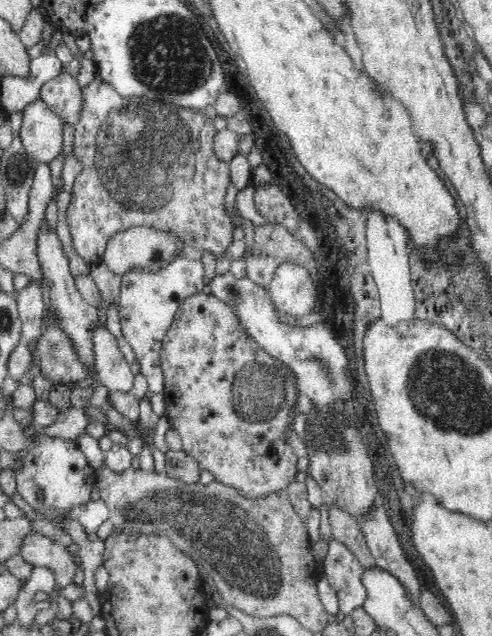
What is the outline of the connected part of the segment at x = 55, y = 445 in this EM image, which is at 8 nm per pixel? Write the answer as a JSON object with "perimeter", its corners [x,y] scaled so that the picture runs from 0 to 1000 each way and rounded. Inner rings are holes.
{"perimeter":[[[85,682],[75,689],[71,704],[55,711],[47,733],[33,741],[35,777],[43,778],[47,789],[59,792],[71,805],[100,816],[128,813],[144,800],[185,788],[183,777],[195,766],[195,742],[179,730],[165,708],[159,708],[150,692],[128,692]],[[77,777],[87,777],[87,786],[79,789]]]}

